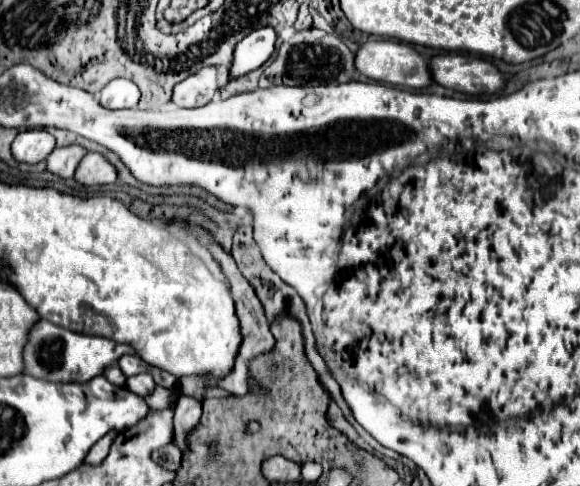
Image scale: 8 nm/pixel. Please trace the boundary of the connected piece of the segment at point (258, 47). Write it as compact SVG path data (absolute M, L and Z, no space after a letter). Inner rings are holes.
M257 29L253 33L249 33L235 47L233 61L227 71L227 81L239 79L239 77L251 73L253 69L261 67L271 57L273 47L275 47L275 39L277 39L277 35L273 33L273 29Z

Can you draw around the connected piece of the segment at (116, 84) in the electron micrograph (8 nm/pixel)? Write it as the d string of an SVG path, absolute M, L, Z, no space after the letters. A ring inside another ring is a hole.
M113 79L101 91L99 103L105 109L133 109L139 101L139 89L129 79Z

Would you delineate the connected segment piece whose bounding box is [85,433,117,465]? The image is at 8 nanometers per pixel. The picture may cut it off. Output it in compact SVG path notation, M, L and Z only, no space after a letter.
M111 433L109 437L103 437L101 441L97 441L97 445L87 453L85 463L89 463L89 465L97 465L97 463L101 463L101 461L107 457L107 453L109 453L109 447L111 447L115 435L117 435L117 433Z

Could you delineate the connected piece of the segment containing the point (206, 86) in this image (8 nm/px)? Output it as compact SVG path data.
M201 69L201 73L195 73L175 85L171 101L179 107L201 107L213 99L219 87L217 69Z

